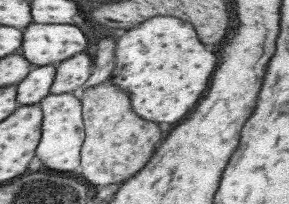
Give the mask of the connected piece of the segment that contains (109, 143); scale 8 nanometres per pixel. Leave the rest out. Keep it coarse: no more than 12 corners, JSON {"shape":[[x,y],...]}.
{"shape":[[112,82],[80,99],[82,176],[108,186],[138,174],[162,138]]}

